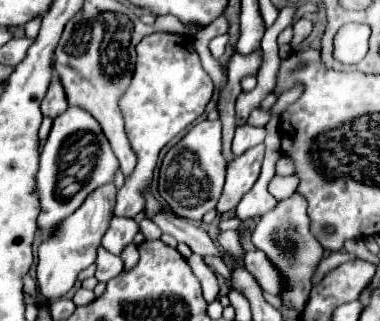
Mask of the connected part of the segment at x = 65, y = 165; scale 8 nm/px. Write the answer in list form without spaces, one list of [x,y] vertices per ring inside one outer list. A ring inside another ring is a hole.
[[[68,106],[64,114],[54,118],[48,140],[40,152],[40,168],[36,172],[36,194],[40,198],[38,230],[46,236],[56,232],[60,222],[78,210],[94,188],[114,180],[116,168],[118,158],[102,134],[100,124],[84,108]]]

